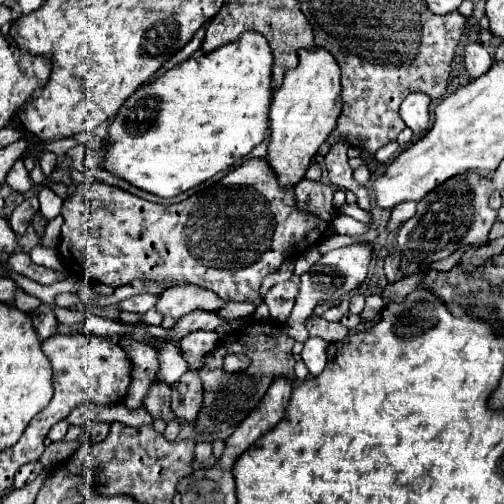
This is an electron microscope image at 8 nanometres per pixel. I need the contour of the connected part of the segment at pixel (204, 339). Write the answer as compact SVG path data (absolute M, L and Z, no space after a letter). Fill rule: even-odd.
M200 330L200 332L190 332L188 336L184 336L180 340L180 350L182 350L186 362L190 364L190 370L196 370L202 366L204 354L208 354L208 352L212 352L212 348L216 348L218 338L220 336L214 330Z

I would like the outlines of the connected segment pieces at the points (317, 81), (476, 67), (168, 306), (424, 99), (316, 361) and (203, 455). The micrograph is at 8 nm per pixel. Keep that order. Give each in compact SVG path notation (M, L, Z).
M324 48L300 50L298 66L286 70L282 86L274 92L270 106L270 146L268 162L274 168L282 186L292 186L300 182L318 152L320 144L336 128L336 120L342 112L342 84L340 68L334 56Z
M468 44L464 48L464 66L468 70L470 80L486 74L492 66L492 56L488 54L486 48L482 48L482 44Z
M178 284L178 286L172 286L172 288L164 290L162 294L158 294L158 302L154 308L162 316L172 316L174 320L178 320L180 316L184 316L196 308L220 310L224 304L226 304L226 300L216 296L212 290L192 286L192 284Z
M410 94L402 106L400 106L400 116L406 122L406 126L416 134L424 134L428 130L428 122L430 122L430 112L428 112L430 100L426 94Z
M308 338L304 342L300 356L302 356L302 360L308 366L312 376L320 374L326 366L326 346L328 346L328 342L322 340L322 338Z
M198 442L195 447L194 458L198 462L205 462L213 456L212 445L209 442Z

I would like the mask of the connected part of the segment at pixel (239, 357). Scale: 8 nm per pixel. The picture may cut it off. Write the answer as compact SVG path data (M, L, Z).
M230 354L224 358L226 372L242 372L244 366L248 366L248 358L244 354Z

